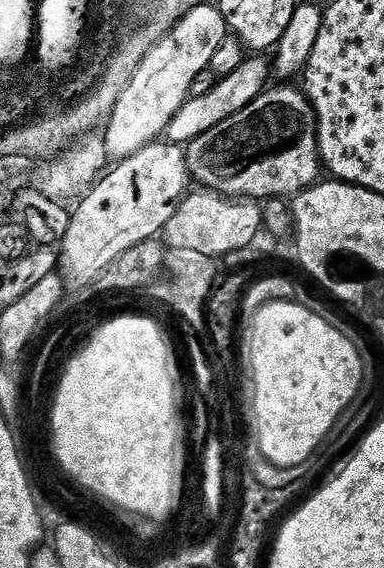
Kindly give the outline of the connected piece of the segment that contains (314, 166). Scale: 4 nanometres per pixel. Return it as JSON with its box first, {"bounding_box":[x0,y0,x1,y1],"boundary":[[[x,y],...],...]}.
{"bounding_box":[185,85,323,201],"boundary":[[[294,85],[278,86],[282,87],[271,86],[258,95],[256,101],[252,101],[252,105],[228,117],[228,121],[220,121],[216,129],[200,133],[196,141],[185,144],[190,177],[199,188],[216,191],[219,195],[231,199],[269,201],[299,195],[306,188],[319,182],[318,171],[323,170],[323,165],[318,157],[318,119],[314,115],[314,107],[299,88],[297,91],[296,88],[290,87]]]}

